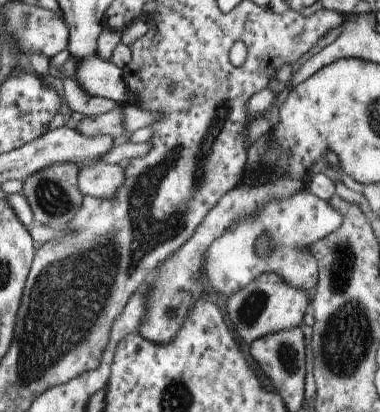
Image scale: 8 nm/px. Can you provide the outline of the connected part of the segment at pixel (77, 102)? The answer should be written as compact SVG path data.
M62 75L62 93L68 107L85 116L99 116L119 106L117 101L104 98L92 98L80 89L71 77Z

